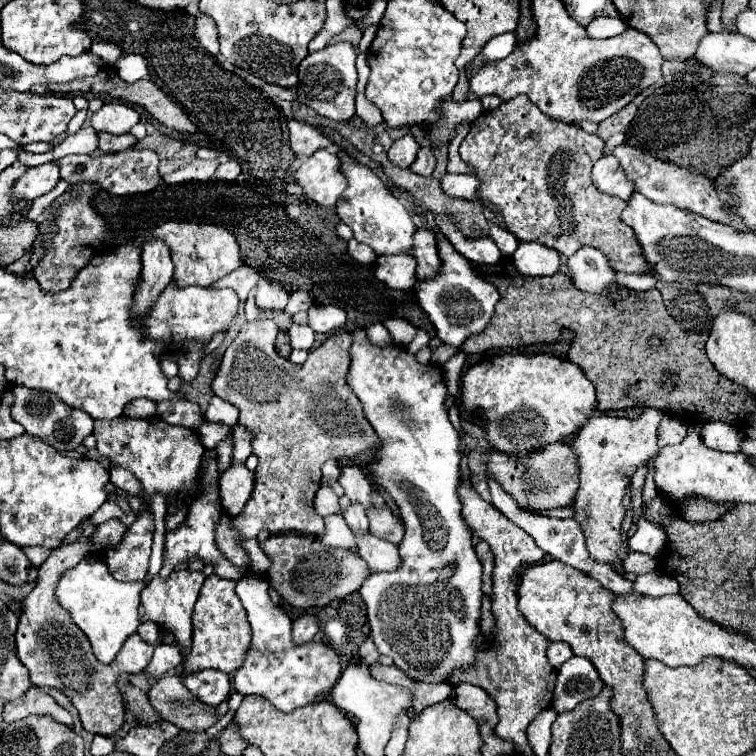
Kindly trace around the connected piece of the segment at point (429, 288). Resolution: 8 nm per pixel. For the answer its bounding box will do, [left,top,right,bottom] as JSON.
[416,232,498,348]

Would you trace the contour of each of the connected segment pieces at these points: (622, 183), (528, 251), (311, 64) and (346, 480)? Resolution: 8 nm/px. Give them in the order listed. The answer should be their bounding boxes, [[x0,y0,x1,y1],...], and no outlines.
[[592,156,634,200],[512,242,560,276],[298,42,356,120],[340,466,372,512]]

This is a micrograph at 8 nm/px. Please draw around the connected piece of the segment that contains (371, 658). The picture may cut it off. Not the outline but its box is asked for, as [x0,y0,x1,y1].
[360,638,380,666]

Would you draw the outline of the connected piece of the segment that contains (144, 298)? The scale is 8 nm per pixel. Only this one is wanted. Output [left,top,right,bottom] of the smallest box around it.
[132,240,172,328]

